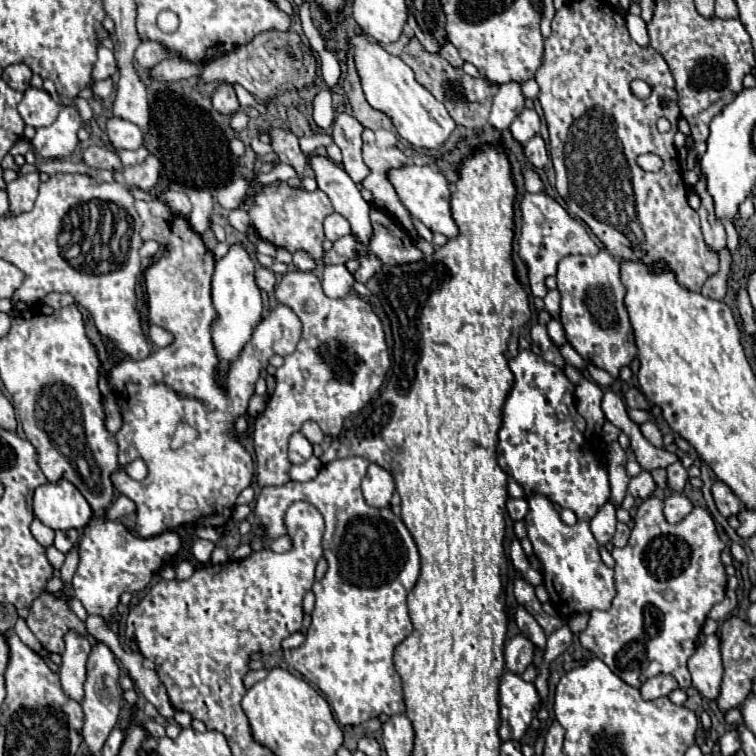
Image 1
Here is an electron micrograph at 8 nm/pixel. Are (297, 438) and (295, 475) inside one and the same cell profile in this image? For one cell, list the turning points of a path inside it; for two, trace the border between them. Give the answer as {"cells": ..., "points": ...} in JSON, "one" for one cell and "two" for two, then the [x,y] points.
{"cells":"two","points":[[292,465],[304,464],[307,460],[309,460],[309,458],[311,458],[311,456],[314,455]]}

